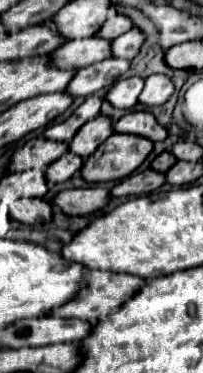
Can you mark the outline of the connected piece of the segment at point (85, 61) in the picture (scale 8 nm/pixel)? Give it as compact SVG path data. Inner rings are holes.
M93 36L83 40L71 40L61 44L61 48L53 50L53 54L49 56L53 56L57 64L65 64L65 68L83 68L109 58L111 42L103 38L93 38Z

